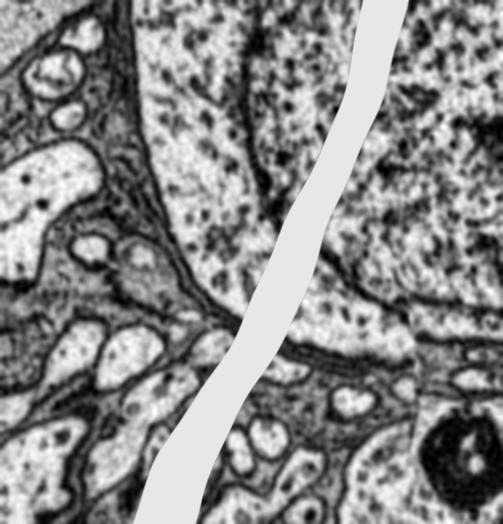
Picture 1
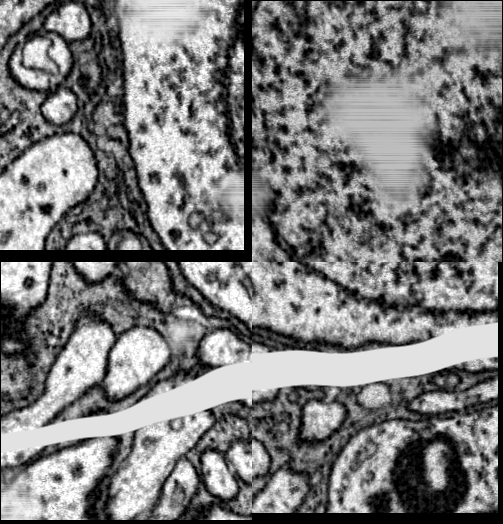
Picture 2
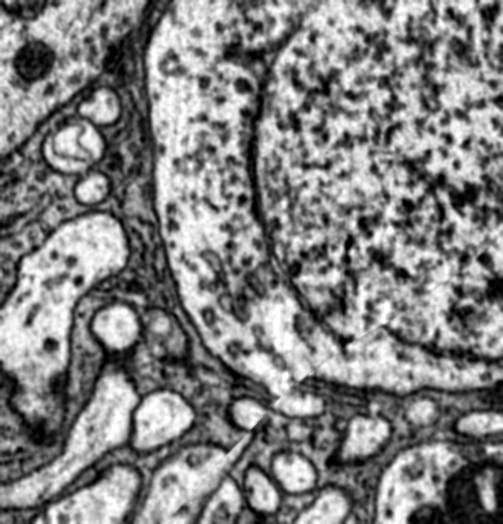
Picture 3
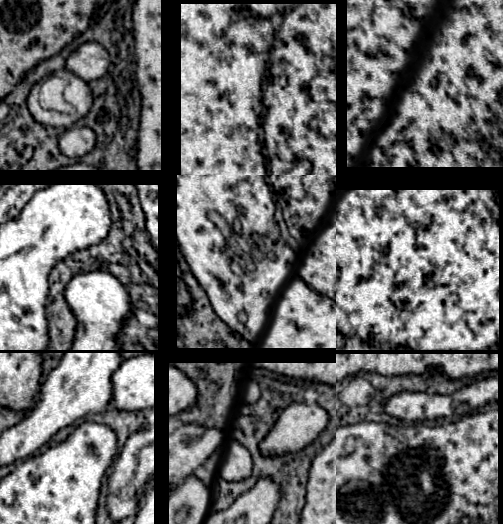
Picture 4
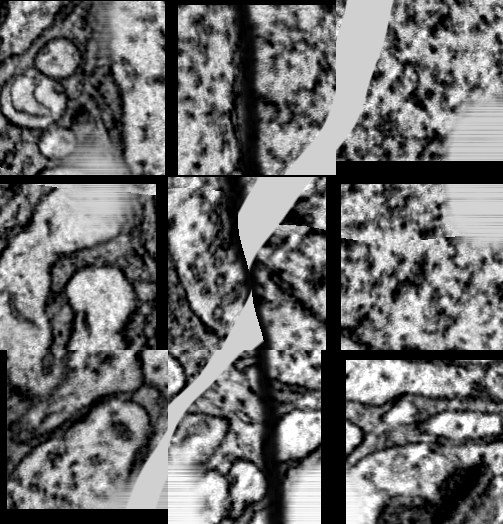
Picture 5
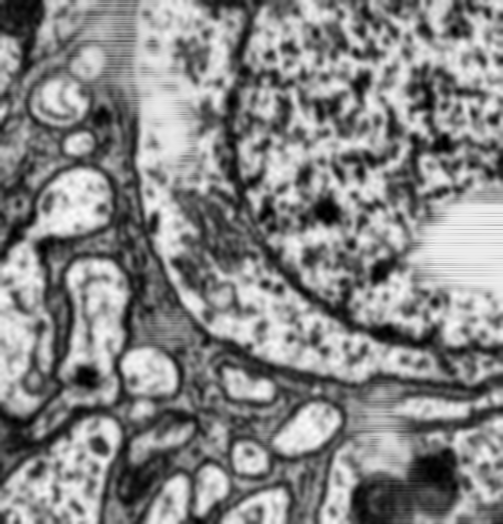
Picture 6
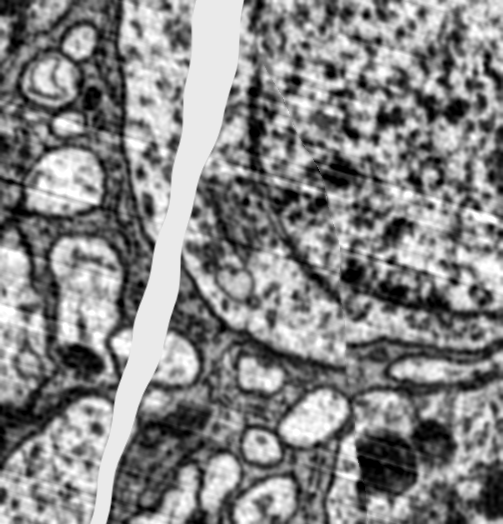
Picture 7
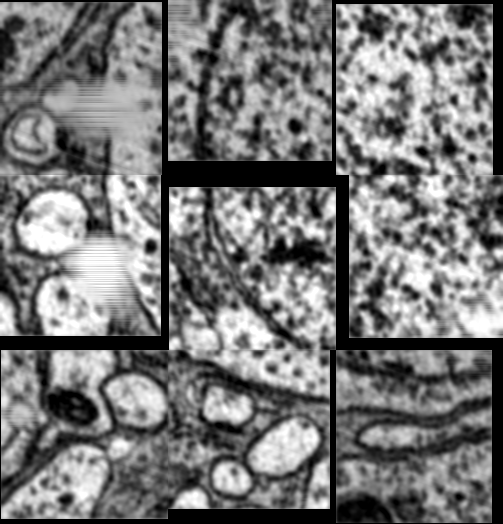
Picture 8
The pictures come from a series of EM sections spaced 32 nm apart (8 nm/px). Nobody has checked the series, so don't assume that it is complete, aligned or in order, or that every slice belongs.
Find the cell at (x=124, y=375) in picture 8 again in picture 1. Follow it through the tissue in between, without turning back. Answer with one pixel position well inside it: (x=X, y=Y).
(x=135, y=349)

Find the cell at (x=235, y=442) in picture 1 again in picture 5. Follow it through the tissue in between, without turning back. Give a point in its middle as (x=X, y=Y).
(x=248, y=484)

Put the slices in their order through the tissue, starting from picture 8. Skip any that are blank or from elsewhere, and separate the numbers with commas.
8, 7, 6, 5, 4, 3, 2, 1

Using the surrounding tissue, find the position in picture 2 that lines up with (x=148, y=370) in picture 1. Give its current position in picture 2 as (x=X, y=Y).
(x=155, y=378)

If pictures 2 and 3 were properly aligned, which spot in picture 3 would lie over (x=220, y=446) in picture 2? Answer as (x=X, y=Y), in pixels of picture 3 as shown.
(x=262, y=457)

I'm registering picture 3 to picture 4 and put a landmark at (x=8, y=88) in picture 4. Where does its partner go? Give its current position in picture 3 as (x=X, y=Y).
(x=24, y=136)

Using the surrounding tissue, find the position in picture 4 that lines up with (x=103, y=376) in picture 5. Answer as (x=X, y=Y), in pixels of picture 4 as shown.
(x=79, y=398)

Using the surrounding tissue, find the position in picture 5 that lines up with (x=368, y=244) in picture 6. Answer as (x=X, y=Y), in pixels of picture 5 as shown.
(x=386, y=266)

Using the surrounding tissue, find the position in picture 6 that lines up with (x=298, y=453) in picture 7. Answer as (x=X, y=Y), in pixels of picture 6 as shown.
(x=288, y=466)

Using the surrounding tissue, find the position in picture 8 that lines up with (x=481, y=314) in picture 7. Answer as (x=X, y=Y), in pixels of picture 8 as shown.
(x=445, y=376)

